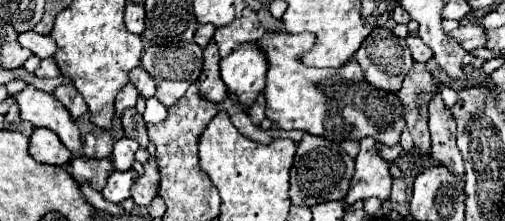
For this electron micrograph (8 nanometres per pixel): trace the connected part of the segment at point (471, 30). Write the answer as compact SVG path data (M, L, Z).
M462 25L456 31L452 31L450 35L456 37L456 41L460 41L460 45L466 51L474 51L474 49L486 45L486 31L480 25Z

